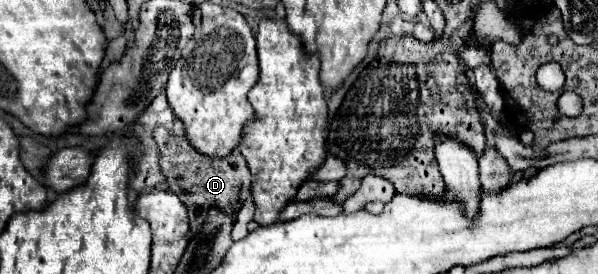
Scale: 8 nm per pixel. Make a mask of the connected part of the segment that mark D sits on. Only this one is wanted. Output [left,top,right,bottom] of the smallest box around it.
[154,126,250,236]

